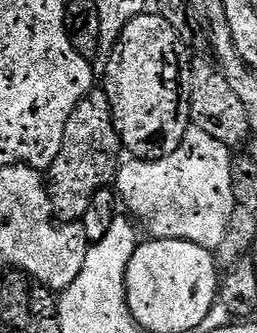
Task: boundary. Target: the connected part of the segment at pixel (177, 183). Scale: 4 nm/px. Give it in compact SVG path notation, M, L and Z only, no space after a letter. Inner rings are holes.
M190 126L174 154L157 160L125 159L116 173L114 191L138 224L140 219L139 227L144 227L151 239L185 240L214 250L221 245L234 214L233 157L229 145Z

